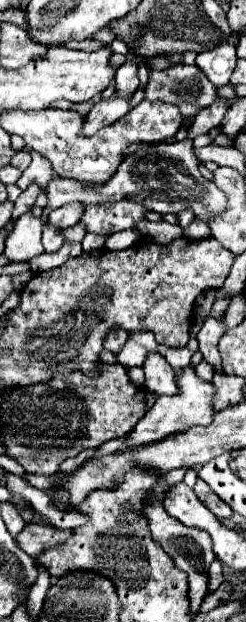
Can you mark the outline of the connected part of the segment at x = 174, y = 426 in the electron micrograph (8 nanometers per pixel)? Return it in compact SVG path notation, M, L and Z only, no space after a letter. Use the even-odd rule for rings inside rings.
M189 365L181 371L181 375L175 377L175 383L179 387L177 395L161 395L155 405L143 415L143 419L135 425L135 429L129 433L127 443L123 445L123 449L131 447L131 445L143 445L143 443L151 443L151 441L161 441L167 435L173 435L177 431L183 431L191 425L209 425L213 421L215 409L213 409L213 397L215 397L215 385L211 381L203 381L195 369Z

